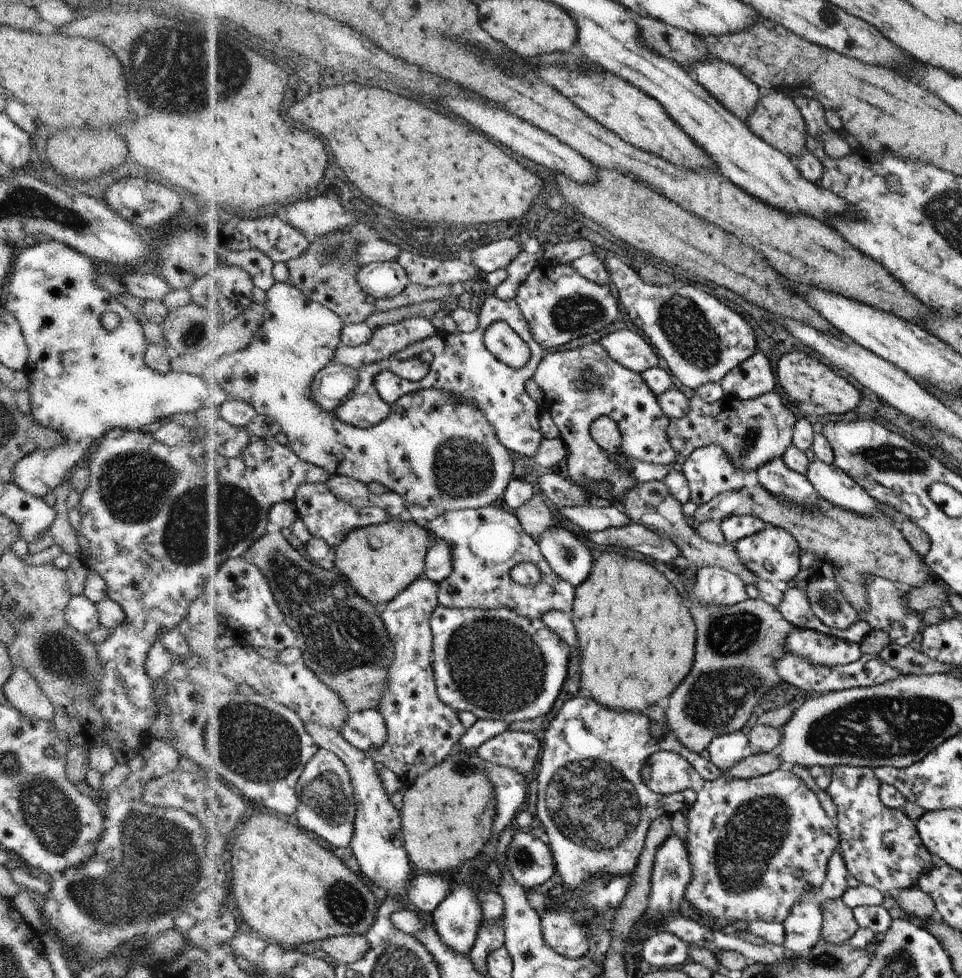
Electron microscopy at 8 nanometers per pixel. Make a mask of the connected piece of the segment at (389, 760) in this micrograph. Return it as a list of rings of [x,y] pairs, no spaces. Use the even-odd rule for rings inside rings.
[[[426,576],[420,577],[407,591],[389,603],[382,613],[396,648],[394,664],[390,666],[388,676],[390,686],[379,708],[388,724],[388,742],[382,748],[372,748],[366,754],[381,766],[392,768],[403,778],[404,793],[419,777],[428,774],[455,753],[460,738],[467,731],[456,709],[440,698],[437,684],[433,615],[436,607],[440,606],[440,589],[440,583]]]

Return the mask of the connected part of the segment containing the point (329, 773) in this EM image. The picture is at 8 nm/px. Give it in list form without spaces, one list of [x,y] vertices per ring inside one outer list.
[[[321,748],[314,759],[307,764],[307,770],[300,779],[300,808],[295,817],[303,829],[324,837],[333,848],[351,846],[356,830],[356,814],[358,814],[355,792],[352,774],[342,757],[332,750]]]

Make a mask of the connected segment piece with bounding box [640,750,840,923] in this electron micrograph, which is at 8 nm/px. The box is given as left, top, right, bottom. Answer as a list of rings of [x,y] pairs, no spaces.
[[[666,750],[652,754],[640,770],[640,776],[642,782],[658,794],[668,795],[687,789],[696,792],[698,802],[686,814],[692,880],[686,887],[683,904],[692,905],[698,913],[733,923],[742,920],[781,923],[808,888],[822,886],[827,879],[831,856],[839,846],[839,830],[835,821],[824,812],[816,793],[789,767],[750,779],[724,778],[721,775],[716,780],[707,781],[685,758]]]

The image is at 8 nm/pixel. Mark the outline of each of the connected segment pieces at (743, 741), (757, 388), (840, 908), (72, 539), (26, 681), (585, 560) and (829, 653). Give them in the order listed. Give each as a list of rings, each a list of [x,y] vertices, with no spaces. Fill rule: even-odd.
[[[742,731],[718,736],[705,752],[710,760],[715,761],[716,768],[728,772],[739,760],[752,756],[748,738]]]
[[[760,351],[735,367],[719,383],[725,397],[745,401],[772,392],[776,380],[768,358]]]
[[[841,897],[826,900],[822,906],[822,916],[821,939],[828,943],[844,944],[859,931],[854,910],[848,908]]]
[[[64,480],[60,486],[56,486],[52,490],[52,494],[56,498],[54,510],[56,510],[56,518],[49,526],[47,534],[48,541],[58,544],[64,553],[76,555],[80,550],[80,543],[76,536],[76,529],[70,524],[68,518],[68,509],[66,508],[66,498],[72,492],[70,481]]]
[[[13,668],[13,673],[2,686],[8,706],[18,710],[22,716],[52,721],[55,708],[42,693],[35,678],[24,668]]]
[[[554,520],[550,530],[537,534],[534,539],[560,577],[576,588],[586,582],[591,575],[592,554],[572,532],[566,530],[564,522]]]
[[[794,625],[786,650],[796,654],[800,660],[810,660],[812,664],[839,667],[855,663],[863,655],[858,644],[845,641],[818,630],[796,628]]]

